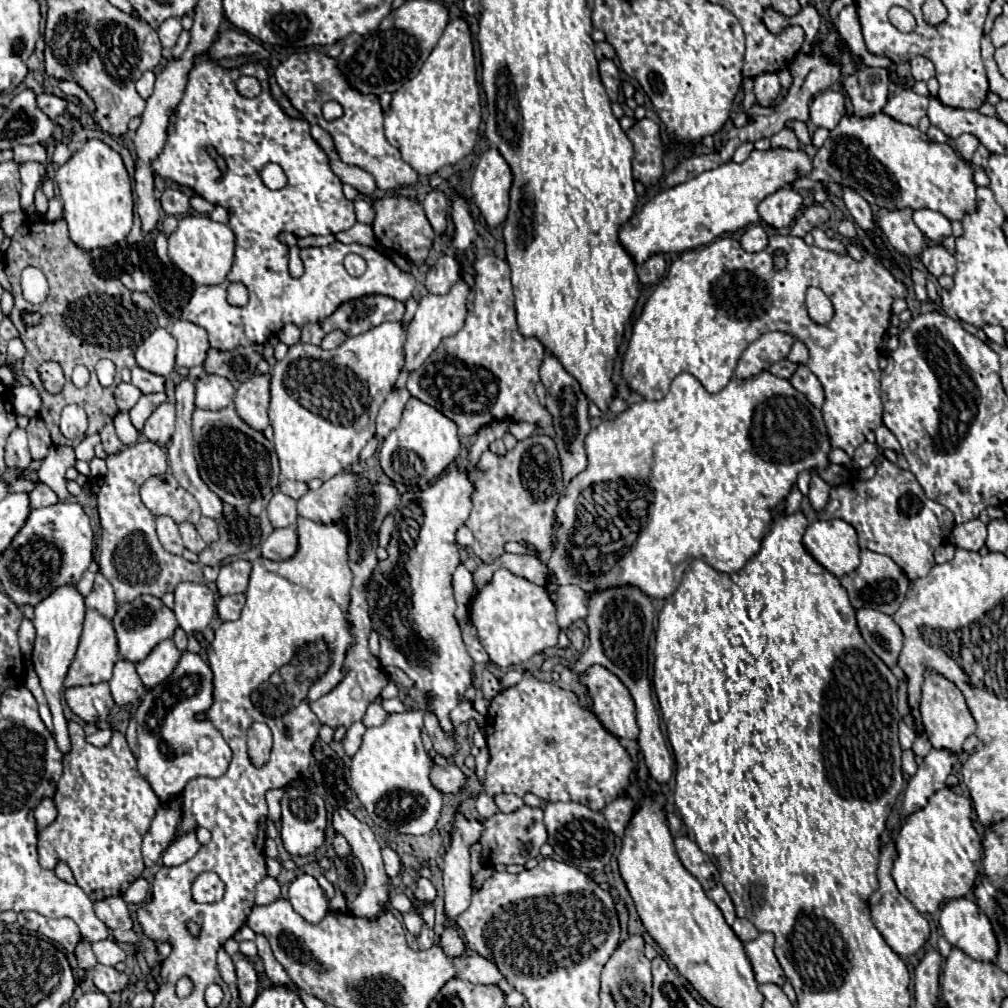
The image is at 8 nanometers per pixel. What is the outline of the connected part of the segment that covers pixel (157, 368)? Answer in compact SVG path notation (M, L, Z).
M156 328L142 346L136 350L136 364L142 370L148 370L158 376L168 376L174 370L176 340L168 330Z

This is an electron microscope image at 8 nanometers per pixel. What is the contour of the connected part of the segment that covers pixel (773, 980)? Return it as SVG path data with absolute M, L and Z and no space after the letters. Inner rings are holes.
M770 932L760 934L756 940L746 942L744 944L746 956L752 964L754 976L758 984L776 984L776 986L784 986L786 978L784 972L774 956L774 936Z

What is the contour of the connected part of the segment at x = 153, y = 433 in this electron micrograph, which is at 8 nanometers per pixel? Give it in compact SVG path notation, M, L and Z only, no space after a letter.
M160 404L152 416L146 420L142 434L160 446L164 446L174 434L174 404Z

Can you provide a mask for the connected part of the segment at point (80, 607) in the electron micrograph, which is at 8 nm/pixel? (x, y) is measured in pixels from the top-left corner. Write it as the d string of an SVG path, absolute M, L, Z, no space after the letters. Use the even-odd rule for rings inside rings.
M62 586L60 590L54 590L44 602L40 602L34 608L34 628L36 628L36 642L34 642L34 668L40 678L40 686L44 690L44 696L48 700L52 718L54 718L54 738L56 744L62 752L68 752L70 738L68 738L68 728L66 728L66 718L62 714L62 704L60 704L60 694L62 694L62 682L64 676L74 660L76 648L78 648L78 638L82 632L82 622L84 622L84 598L78 594L76 586Z

